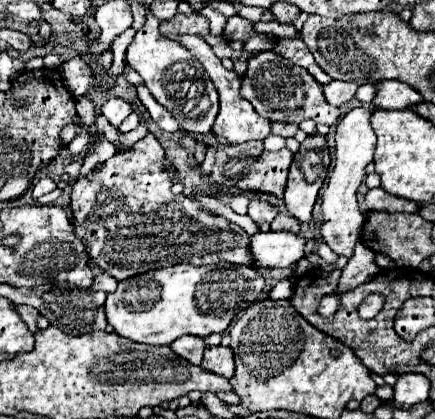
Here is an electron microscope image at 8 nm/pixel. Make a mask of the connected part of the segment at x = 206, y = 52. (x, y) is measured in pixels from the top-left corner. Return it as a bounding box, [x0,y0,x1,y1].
[181,36,271,144]

